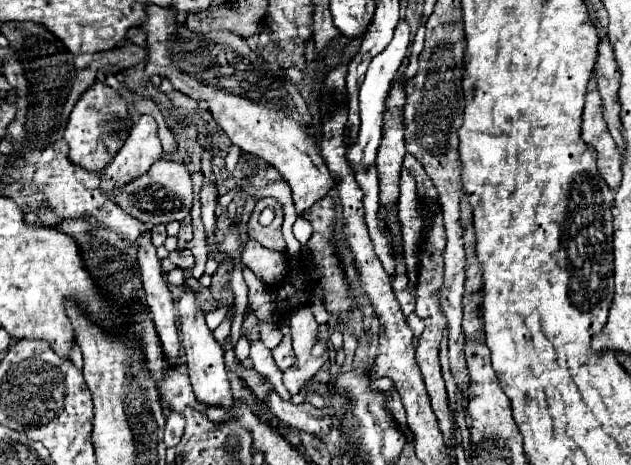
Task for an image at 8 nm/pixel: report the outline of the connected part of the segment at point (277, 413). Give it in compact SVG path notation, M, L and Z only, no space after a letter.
M271 390L267 394L265 406L277 418L277 422L281 422L285 426L293 426L293 428L309 432L309 434L327 434L329 432L329 426L331 426L329 414L311 404L293 404L289 400L283 400L275 390Z

